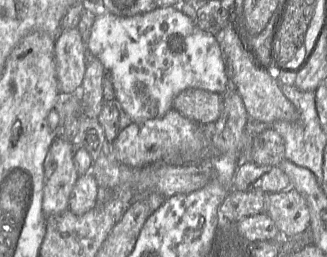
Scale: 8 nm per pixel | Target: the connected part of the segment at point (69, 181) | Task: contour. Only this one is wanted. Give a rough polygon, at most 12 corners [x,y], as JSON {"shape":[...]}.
{"shape":[[53,141],[44,161],[46,217],[69,209],[79,175],[72,143]]}

